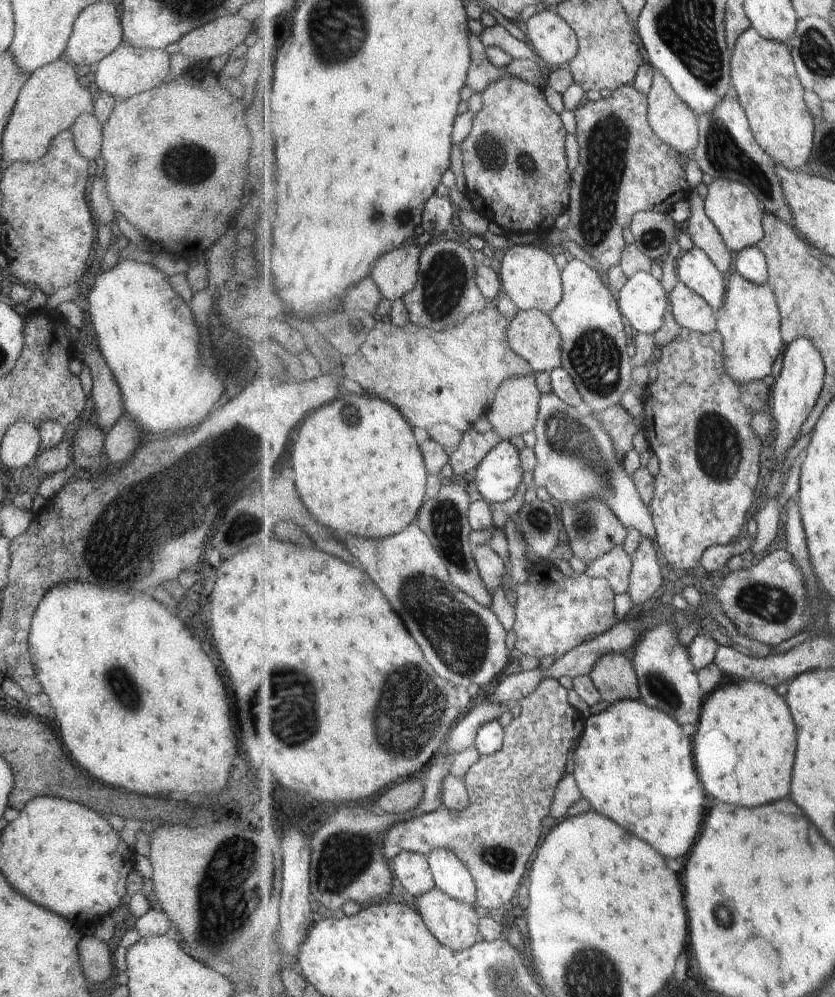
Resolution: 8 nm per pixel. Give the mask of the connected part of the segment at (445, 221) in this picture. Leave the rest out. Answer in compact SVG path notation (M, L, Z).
M433 195L427 201L421 226L432 237L443 234L454 223L457 210L448 196Z

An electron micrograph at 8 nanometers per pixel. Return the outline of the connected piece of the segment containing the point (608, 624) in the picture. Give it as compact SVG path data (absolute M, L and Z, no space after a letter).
M551 563L538 568L529 580L517 586L514 597L516 610L516 623L514 632L516 634L515 648L522 654L538 659L550 656L554 660L565 656L567 652L585 643L587 636L602 635L615 626L615 594L611 583L605 579L594 579L587 576L585 572L576 573L575 578L568 578Z

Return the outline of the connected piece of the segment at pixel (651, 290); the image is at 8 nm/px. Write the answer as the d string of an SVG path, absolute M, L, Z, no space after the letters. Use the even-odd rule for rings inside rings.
M638 272L617 292L617 299L634 333L653 335L663 328L670 301L665 288L653 274Z

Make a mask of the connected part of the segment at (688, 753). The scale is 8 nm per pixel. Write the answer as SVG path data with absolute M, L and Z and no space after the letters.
M625 699L590 715L574 752L574 764L577 784L582 795L593 805L593 810L619 820L623 828L643 836L643 840L653 848L659 848L667 858L681 858L691 852L705 820L707 794L697 776L691 740L669 713L642 700Z

